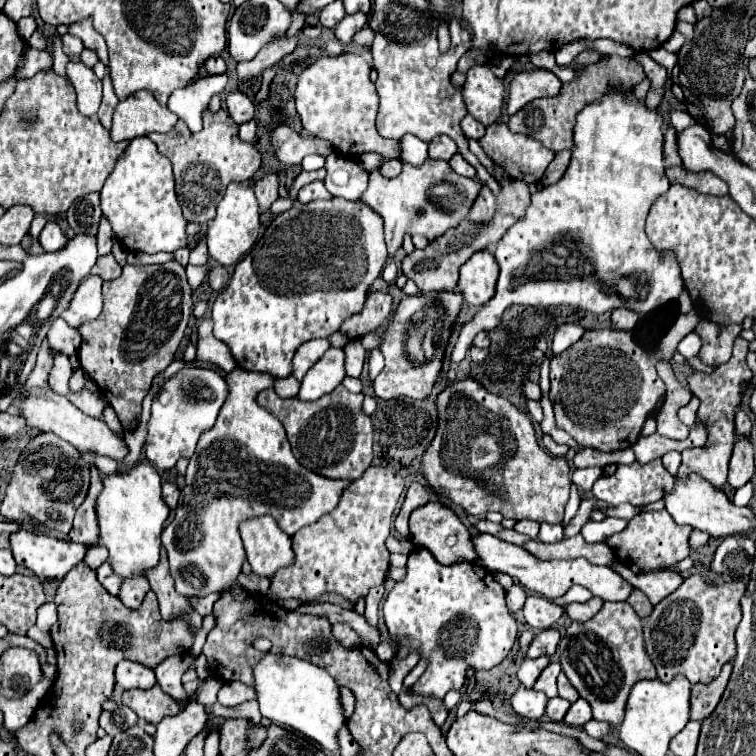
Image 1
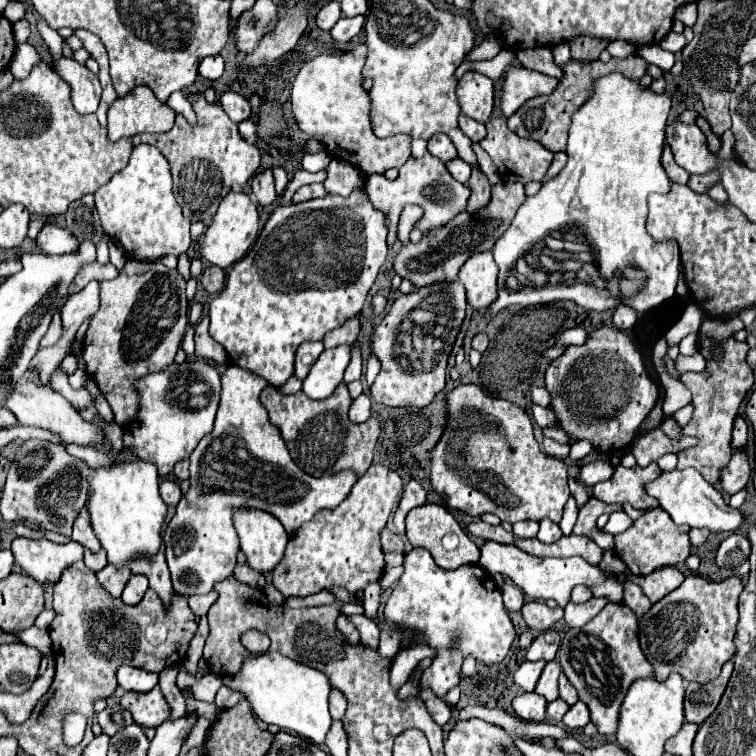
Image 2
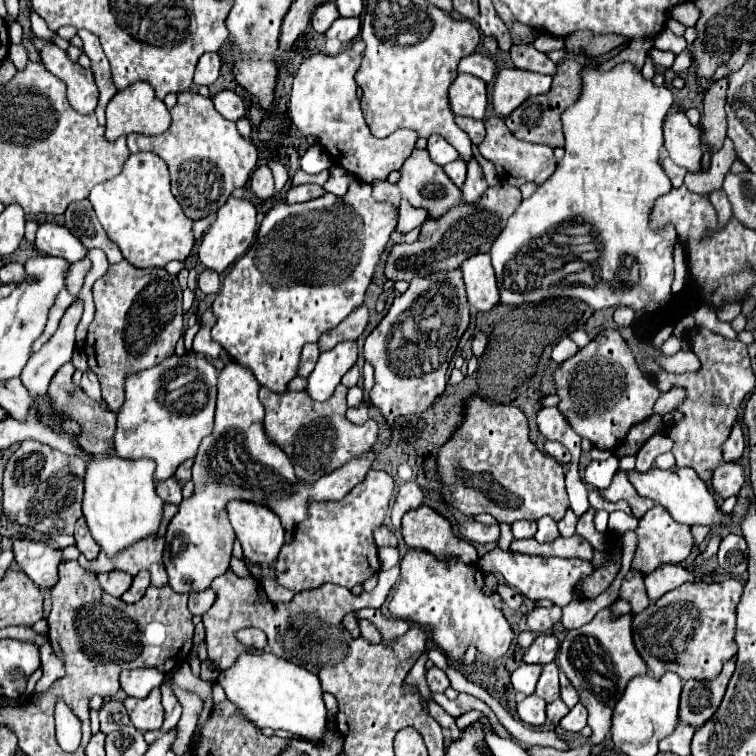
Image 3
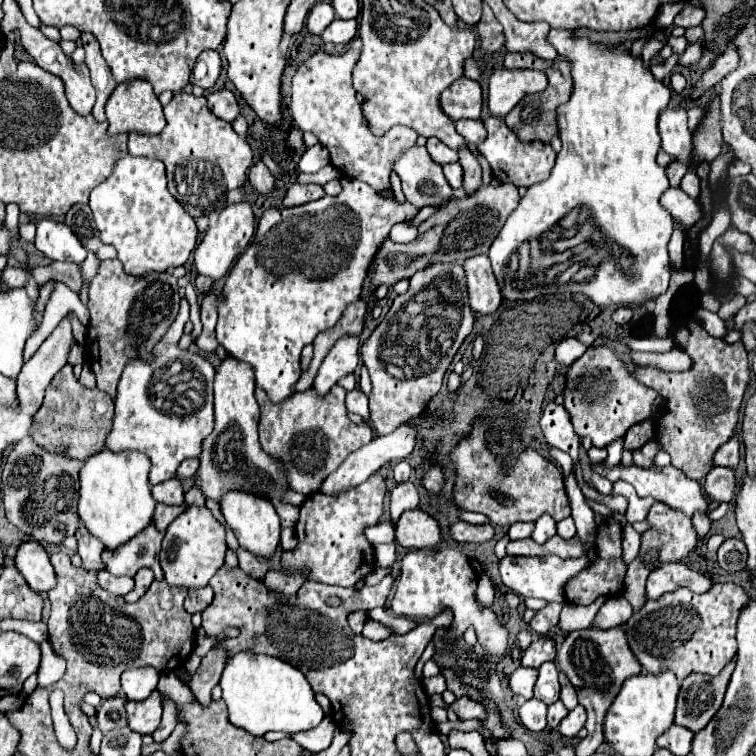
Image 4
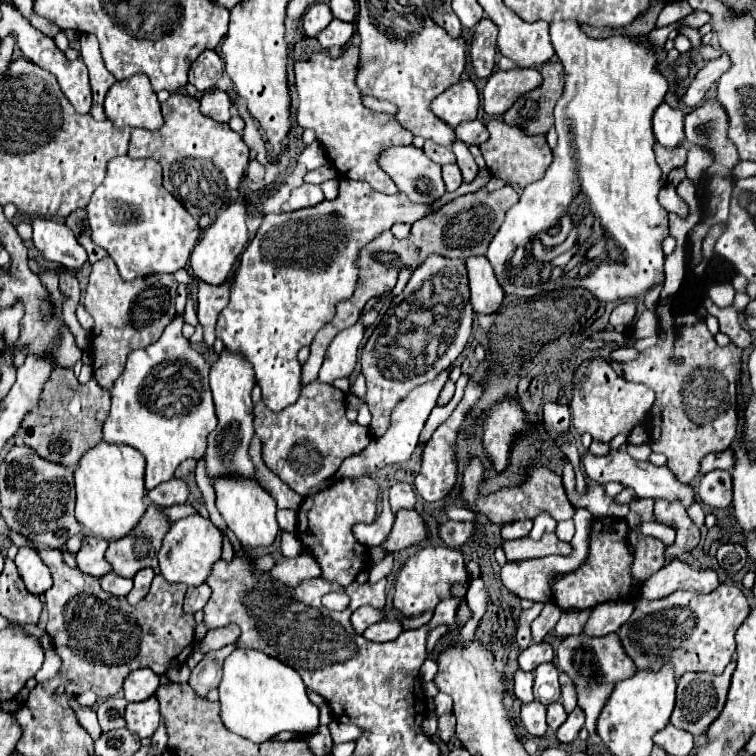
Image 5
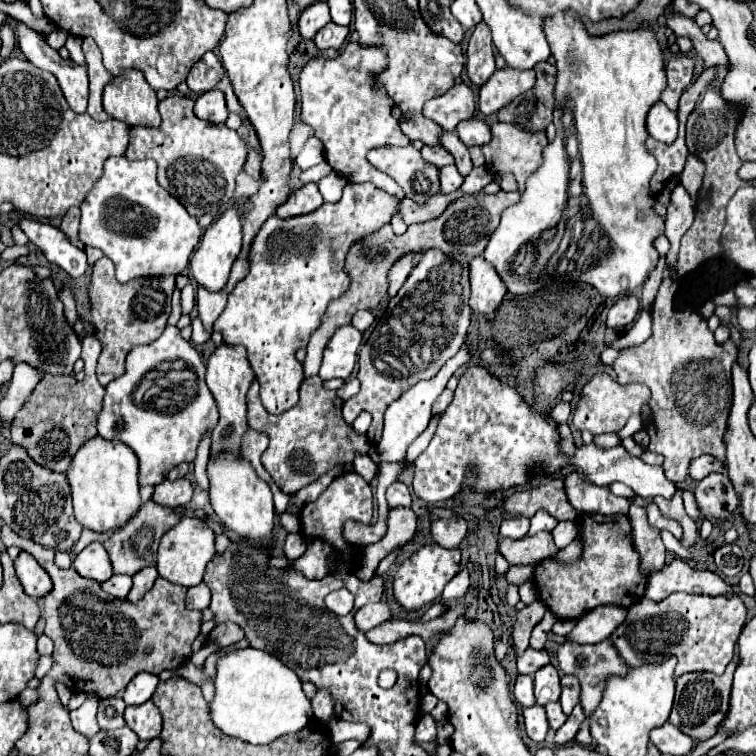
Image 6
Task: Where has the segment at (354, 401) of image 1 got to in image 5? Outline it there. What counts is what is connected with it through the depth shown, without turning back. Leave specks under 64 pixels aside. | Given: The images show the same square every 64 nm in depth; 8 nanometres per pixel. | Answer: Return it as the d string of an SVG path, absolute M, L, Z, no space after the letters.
M314 380L304 386L296 404L290 404L282 412L272 412L264 402L260 388L252 390L254 400L254 430L262 442L264 464L278 474L294 492L306 496L312 488L332 478L340 468L342 460L358 454L372 440L368 428L352 424L346 418L346 394L330 384Z

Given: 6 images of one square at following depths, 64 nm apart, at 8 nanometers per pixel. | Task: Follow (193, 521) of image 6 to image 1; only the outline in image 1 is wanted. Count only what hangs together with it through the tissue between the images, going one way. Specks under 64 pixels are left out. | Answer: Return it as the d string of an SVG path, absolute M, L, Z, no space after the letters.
M236 368L226 376L226 384L230 388L230 394L220 410L214 428L206 430L198 440L196 452L192 454L190 466L186 470L186 486L180 492L174 520L162 532L162 546L168 552L170 574L176 580L176 592L186 598L220 594L232 588L232 592L236 592L236 600L244 600L244 596L248 596L248 590L238 582L242 564L246 560L244 544L238 530L240 522L270 514L288 536L294 536L300 528L320 520L324 514L334 510L342 488L346 488L348 484L348 480L316 476L314 472L308 472L308 468L298 464L298 460L292 456L292 448L288 444L288 438L284 436L284 426L280 424L280 420L276 420L276 416L264 412L264 408L256 404L258 390L274 386L272 376Z

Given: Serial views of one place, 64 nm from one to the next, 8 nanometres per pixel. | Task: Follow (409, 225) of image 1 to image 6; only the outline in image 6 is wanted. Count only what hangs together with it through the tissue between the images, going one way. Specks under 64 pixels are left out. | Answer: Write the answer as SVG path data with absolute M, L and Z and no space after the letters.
M412 146L374 148L368 154L368 160L370 164L376 164L380 172L392 176L402 186L404 194L418 204L440 192L440 170L434 164L428 164Z

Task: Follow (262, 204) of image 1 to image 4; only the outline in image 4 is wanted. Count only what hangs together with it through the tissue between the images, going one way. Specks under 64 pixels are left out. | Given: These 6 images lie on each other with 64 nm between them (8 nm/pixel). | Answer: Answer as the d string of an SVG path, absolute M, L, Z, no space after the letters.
M256 162L250 172L248 172L248 180L252 184L252 188L260 194L270 194L274 190L274 176L270 174L270 170L264 166L264 162Z

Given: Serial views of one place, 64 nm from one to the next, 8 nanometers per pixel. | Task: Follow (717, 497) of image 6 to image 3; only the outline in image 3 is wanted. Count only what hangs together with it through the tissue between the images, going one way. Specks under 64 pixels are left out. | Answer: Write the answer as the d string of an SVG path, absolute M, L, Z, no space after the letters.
M722 462L720 468L716 468L710 484L718 496L730 498L740 492L740 488L744 486L744 480L746 480L746 474L740 462Z

